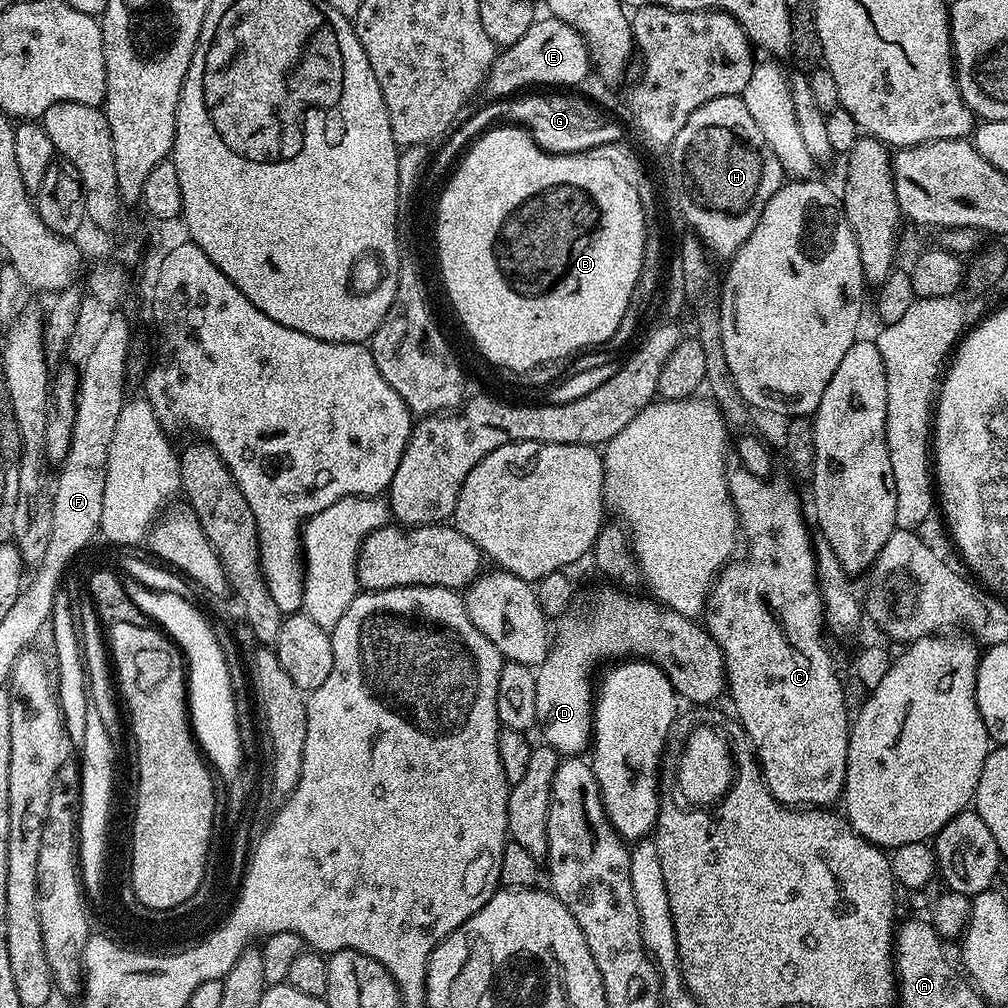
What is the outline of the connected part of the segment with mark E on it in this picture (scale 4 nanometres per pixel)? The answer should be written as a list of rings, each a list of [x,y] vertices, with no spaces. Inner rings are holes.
[[[547,19],[533,20],[530,30],[526,30],[516,44],[511,44],[497,55],[484,80],[483,95],[508,98],[521,90],[531,89],[528,88],[531,84],[580,84],[587,78],[588,72],[590,76],[590,57],[584,36],[566,22]]]

